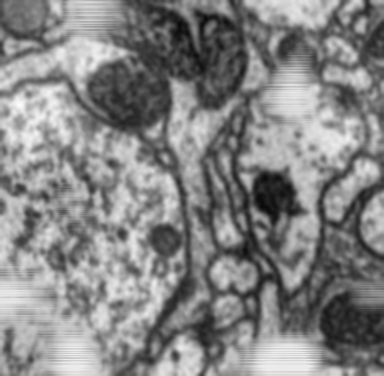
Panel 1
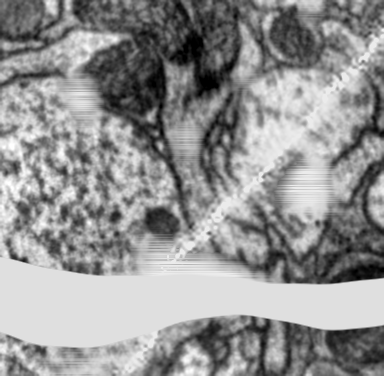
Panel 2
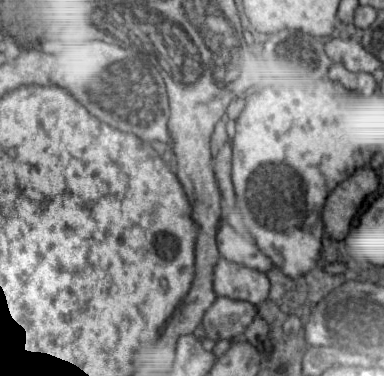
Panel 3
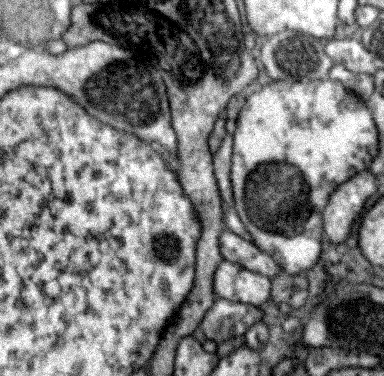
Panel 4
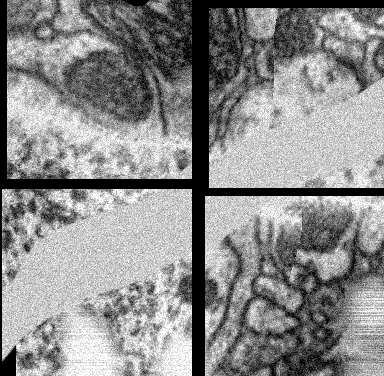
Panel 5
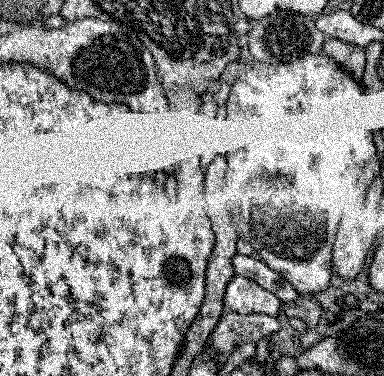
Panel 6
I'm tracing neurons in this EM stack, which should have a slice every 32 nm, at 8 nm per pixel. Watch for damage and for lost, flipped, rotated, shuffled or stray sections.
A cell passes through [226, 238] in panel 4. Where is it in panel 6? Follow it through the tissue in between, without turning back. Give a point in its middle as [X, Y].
[255, 271]

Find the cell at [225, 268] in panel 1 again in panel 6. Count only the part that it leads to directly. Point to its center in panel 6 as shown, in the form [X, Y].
[246, 297]

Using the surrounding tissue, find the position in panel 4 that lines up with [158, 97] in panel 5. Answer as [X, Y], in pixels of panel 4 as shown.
[167, 101]

